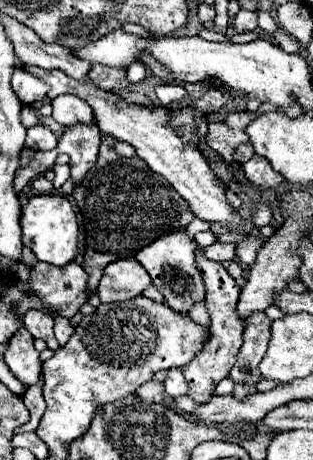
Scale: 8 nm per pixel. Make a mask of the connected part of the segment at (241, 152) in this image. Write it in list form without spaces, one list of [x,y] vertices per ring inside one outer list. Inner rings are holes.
[[[245,142],[245,144],[241,144],[241,146],[235,148],[235,160],[239,164],[245,164],[251,156],[253,156],[253,144],[251,142]]]

